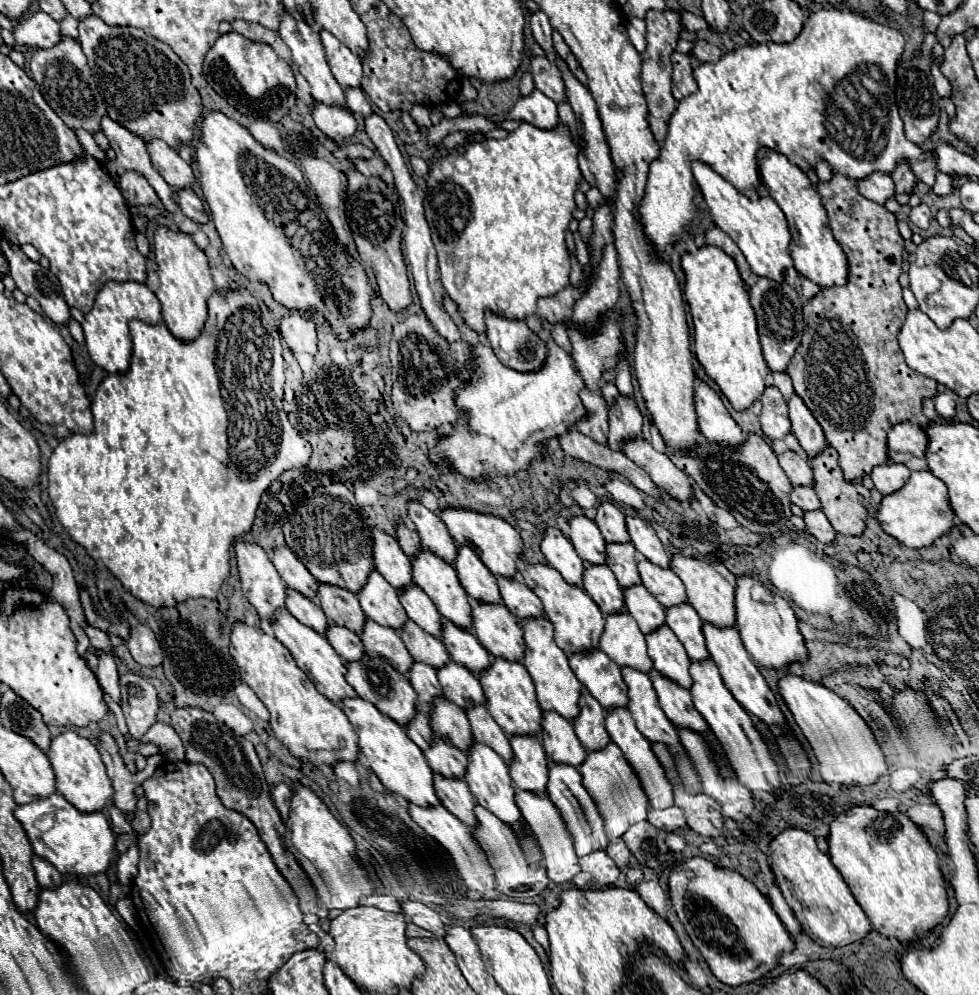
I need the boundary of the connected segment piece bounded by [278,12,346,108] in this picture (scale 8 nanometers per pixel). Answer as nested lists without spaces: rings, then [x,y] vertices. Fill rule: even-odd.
[[[284,12],[280,16],[280,28],[278,28],[278,32],[280,32],[282,40],[288,44],[288,48],[292,50],[292,56],[294,56],[294,60],[300,66],[300,74],[310,84],[310,90],[312,90],[314,100],[318,100],[322,104],[328,104],[328,106],[346,108],[346,94],[344,94],[344,90],[340,88],[340,84],[334,80],[334,76],[330,72],[330,66],[328,66],[326,56],[324,56],[324,48],[322,48],[320,38],[318,38],[318,32],[314,28],[310,28],[306,22],[298,22],[288,12]]]

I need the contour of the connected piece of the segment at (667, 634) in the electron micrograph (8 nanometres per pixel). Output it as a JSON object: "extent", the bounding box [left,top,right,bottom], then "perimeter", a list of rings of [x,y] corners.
{"extent":[646,626,692,688],"perimeter":[[[660,626],[654,634],[646,636],[648,642],[648,656],[654,662],[654,670],[680,684],[682,688],[692,686],[692,676],[688,676],[688,664],[690,658],[684,652],[684,646],[680,640],[676,640],[676,634],[668,626]]]}

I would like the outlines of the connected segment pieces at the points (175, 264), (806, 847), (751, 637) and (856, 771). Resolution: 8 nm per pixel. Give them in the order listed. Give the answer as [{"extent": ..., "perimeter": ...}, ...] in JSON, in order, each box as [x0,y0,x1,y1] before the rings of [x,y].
[{"extent":[154,228,216,340],"perimeter":[[[168,228],[156,230],[154,252],[156,252],[156,264],[158,264],[158,276],[160,276],[160,288],[156,296],[162,306],[164,324],[178,340],[194,340],[204,328],[204,320],[208,316],[206,302],[216,290],[210,268],[208,268],[208,258],[194,244],[192,236],[176,230],[168,230]]]},{"extent":[770,828,872,946],"perimeter":[[[798,828],[786,830],[772,840],[770,852],[772,852],[770,864],[774,868],[776,884],[782,890],[788,906],[792,908],[796,920],[802,924],[806,934],[812,936],[810,916],[822,916],[822,918],[828,916],[834,922],[842,920],[846,924],[846,934],[844,934],[844,942],[840,942],[840,946],[850,944],[850,942],[858,942],[868,932],[872,932],[872,924],[870,924],[868,916],[864,914],[864,910],[860,908],[860,904],[852,896],[850,888],[846,886],[844,878],[834,868],[830,858],[818,850],[816,840],[810,832],[798,830]]]},{"extent":[736,576,808,668],"perimeter":[[[740,576],[738,578],[738,588],[736,588],[736,628],[742,636],[744,648],[748,650],[748,654],[752,656],[752,660],[764,668],[786,668],[794,662],[806,662],[808,660],[808,650],[804,644],[804,636],[800,634],[798,628],[798,618],[792,610],[792,606],[788,604],[788,600],[784,600],[778,594],[772,594],[774,602],[772,604],[764,604],[764,602],[756,602],[752,598],[752,588],[758,582],[752,576]]]},{"extent":[778,674,888,786],"perimeter":[[[792,674],[784,676],[778,682],[778,688],[784,702],[792,710],[796,724],[802,728],[804,736],[814,748],[824,782],[838,782],[844,786],[868,786],[874,784],[888,770],[884,754],[864,718],[836,692]]]}]

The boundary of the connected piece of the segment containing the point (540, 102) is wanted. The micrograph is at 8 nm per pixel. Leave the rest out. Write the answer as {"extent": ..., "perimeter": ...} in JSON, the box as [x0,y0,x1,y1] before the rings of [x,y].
{"extent":[488,90,560,128],"perimeter":[[[534,90],[530,96],[522,98],[516,102],[516,106],[512,108],[512,112],[504,115],[488,116],[492,122],[502,122],[504,120],[522,120],[528,122],[536,128],[556,128],[556,124],[560,124],[558,118],[558,110],[556,104],[552,100],[548,100],[548,96],[544,96],[540,90]]]}

